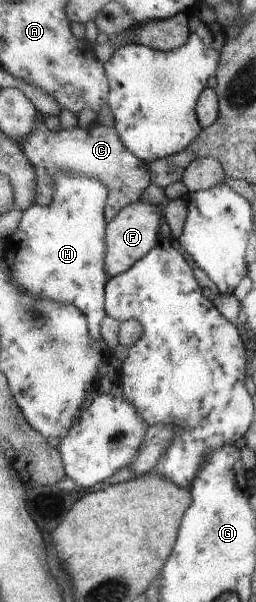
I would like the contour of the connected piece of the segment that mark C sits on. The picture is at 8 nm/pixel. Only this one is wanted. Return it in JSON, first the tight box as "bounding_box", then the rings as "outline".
{"bounding_box":[20,112,150,222],"outline":[[[39,112],[35,130],[20,145],[37,174],[35,205],[40,207],[51,205],[55,176],[59,176],[63,172],[81,174],[81,176],[105,182],[105,187],[109,190],[104,211],[107,222],[111,222],[129,204],[141,201],[143,192],[150,185],[149,166],[133,152],[129,152],[129,148],[125,148],[124,141],[121,140],[115,126],[108,127],[98,123],[95,128],[85,130],[78,124],[71,130],[64,128],[53,132],[47,128],[47,124],[44,122],[45,117],[43,112]]]}

